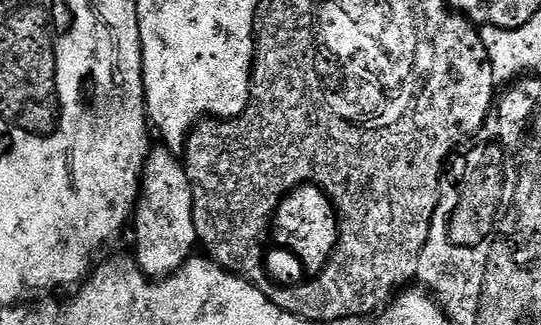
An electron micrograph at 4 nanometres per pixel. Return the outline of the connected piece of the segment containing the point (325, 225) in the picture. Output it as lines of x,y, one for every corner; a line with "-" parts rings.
309,182
289,189
277,204
276,212
272,214
273,243
293,253
307,275
319,274
325,268
338,238
338,221
331,200

